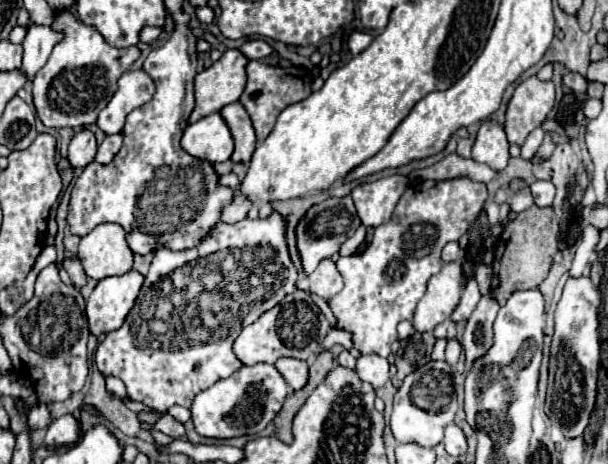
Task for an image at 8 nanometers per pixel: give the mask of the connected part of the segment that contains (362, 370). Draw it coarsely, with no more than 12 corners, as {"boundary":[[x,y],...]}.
{"boundary":[[377,354],[359,356],[361,380],[381,388],[389,382],[389,362]]}

